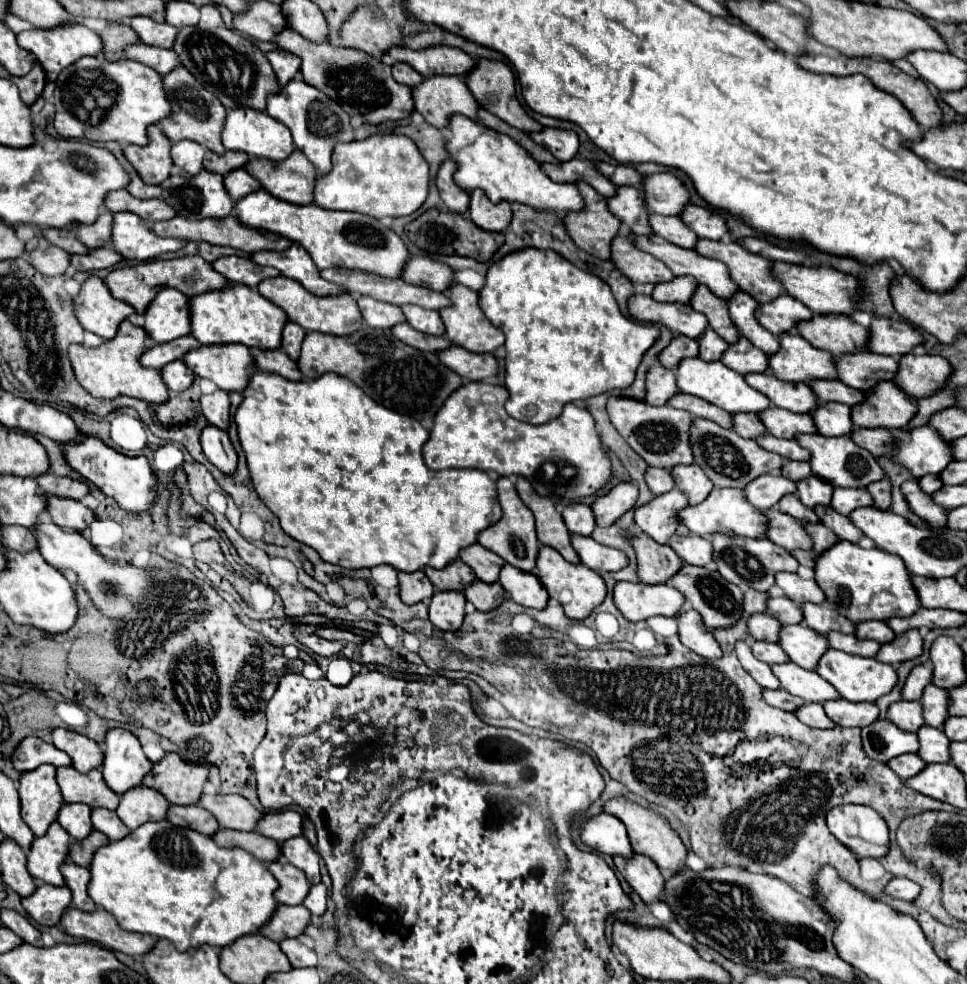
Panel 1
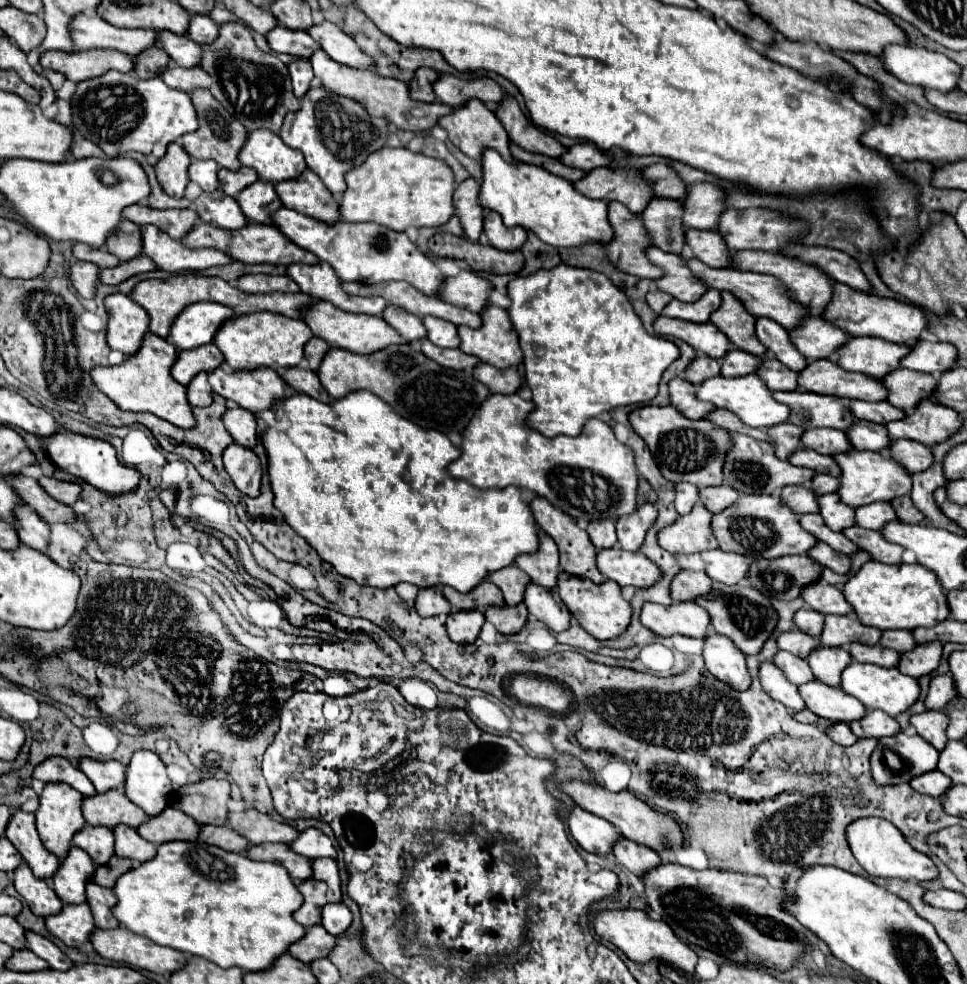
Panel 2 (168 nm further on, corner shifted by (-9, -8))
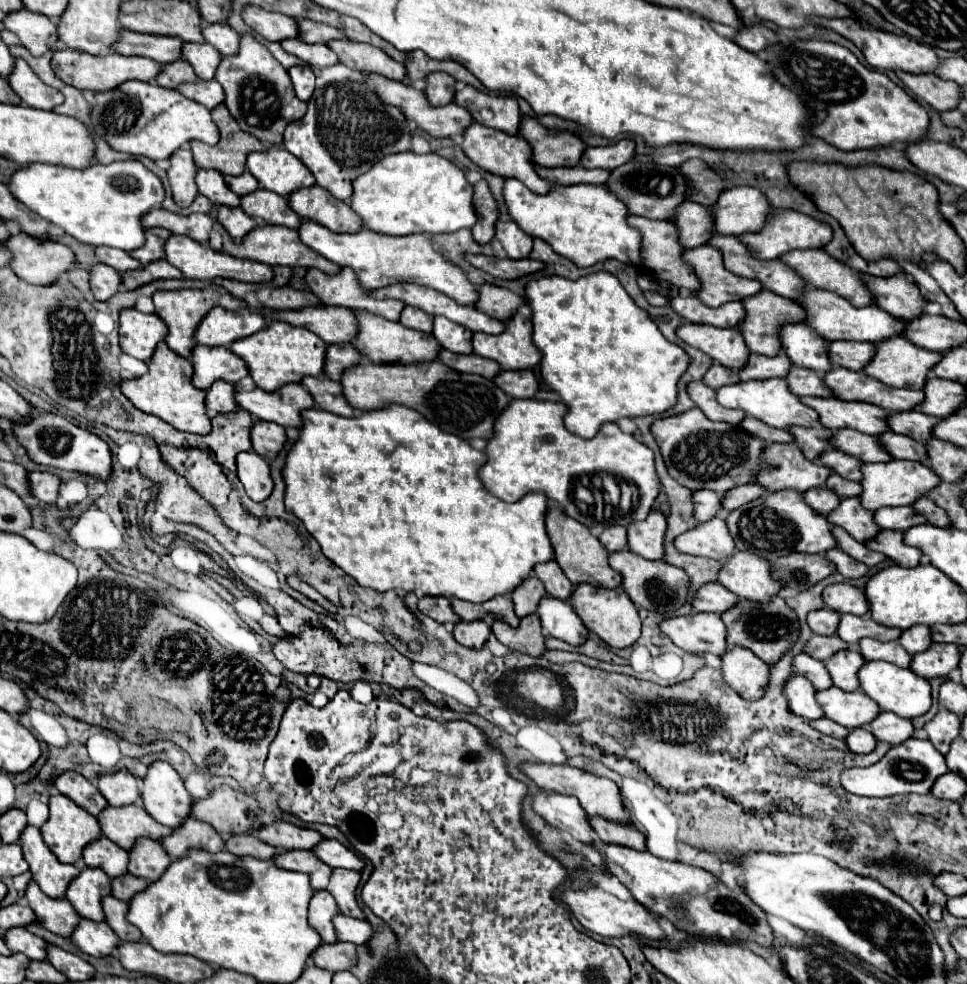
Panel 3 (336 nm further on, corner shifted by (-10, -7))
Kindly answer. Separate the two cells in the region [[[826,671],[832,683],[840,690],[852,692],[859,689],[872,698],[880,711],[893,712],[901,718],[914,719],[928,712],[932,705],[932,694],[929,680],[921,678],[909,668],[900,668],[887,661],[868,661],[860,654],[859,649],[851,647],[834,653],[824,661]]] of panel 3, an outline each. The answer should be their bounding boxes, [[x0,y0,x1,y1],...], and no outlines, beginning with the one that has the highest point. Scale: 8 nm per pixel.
[[824,647,865,692],[857,661,932,719]]

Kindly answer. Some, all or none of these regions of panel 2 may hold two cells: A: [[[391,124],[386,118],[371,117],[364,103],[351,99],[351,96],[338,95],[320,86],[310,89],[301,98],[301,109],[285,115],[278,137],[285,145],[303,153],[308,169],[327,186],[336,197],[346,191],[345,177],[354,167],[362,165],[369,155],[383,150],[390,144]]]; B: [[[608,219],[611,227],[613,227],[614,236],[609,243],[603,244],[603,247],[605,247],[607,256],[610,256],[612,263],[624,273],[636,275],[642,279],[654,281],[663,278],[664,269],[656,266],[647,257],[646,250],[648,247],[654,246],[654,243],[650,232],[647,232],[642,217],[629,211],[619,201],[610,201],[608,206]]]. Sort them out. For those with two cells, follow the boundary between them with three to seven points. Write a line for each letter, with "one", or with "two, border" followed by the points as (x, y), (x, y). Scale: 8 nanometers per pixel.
A: one
B: one

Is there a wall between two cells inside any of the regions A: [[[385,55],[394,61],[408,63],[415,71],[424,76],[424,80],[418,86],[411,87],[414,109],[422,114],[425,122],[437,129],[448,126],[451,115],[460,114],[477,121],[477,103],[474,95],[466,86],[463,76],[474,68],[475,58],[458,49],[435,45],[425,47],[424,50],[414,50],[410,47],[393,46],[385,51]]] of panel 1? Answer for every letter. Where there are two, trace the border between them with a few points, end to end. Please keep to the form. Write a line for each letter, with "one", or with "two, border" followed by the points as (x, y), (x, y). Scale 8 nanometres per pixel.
A: two, border (462, 76), (457, 74), (431, 74), (424, 77)

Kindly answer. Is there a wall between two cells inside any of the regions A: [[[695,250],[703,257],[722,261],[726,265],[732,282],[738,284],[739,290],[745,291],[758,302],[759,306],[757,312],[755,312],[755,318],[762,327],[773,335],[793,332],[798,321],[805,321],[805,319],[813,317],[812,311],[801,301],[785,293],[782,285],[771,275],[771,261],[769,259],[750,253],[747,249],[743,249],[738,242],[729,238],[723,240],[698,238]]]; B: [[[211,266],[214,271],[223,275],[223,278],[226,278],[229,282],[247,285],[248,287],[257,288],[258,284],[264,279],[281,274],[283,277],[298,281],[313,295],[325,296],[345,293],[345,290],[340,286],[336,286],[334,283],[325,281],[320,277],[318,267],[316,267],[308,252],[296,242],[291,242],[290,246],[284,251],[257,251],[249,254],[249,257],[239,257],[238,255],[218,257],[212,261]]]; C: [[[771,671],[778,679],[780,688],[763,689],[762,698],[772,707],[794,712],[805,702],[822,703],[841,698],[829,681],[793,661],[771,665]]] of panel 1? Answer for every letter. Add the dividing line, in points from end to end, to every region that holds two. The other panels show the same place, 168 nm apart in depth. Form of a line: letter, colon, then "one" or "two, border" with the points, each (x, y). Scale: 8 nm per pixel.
A: two, border (784, 293), (771, 300), (759, 304)
B: two, border (248, 258), (257, 264), (272, 266), (279, 273)
C: two, border (780, 688), (797, 695), (804, 702)

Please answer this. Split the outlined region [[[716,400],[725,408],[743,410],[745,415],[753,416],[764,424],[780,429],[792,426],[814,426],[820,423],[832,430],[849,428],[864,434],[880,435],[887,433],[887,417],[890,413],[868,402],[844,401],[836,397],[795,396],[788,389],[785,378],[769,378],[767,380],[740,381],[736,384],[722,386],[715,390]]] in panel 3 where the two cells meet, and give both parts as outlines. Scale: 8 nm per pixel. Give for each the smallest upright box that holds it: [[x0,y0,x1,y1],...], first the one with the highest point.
[[715,378,819,429],[799,397,890,434]]

